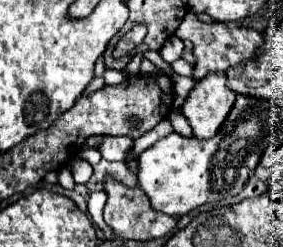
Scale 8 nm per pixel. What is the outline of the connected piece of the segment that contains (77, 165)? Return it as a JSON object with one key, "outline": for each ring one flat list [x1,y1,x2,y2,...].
{"outline":[[74,158,72,160,72,174,74,174,76,184,86,184,90,180,90,176,92,176,92,166,86,160]]}

